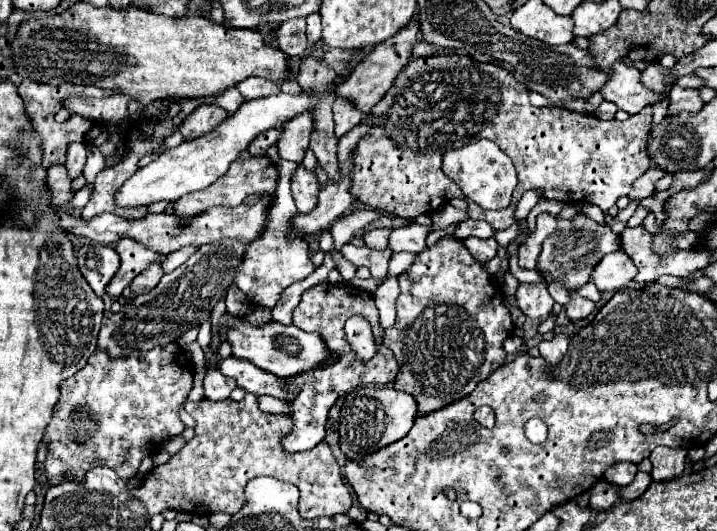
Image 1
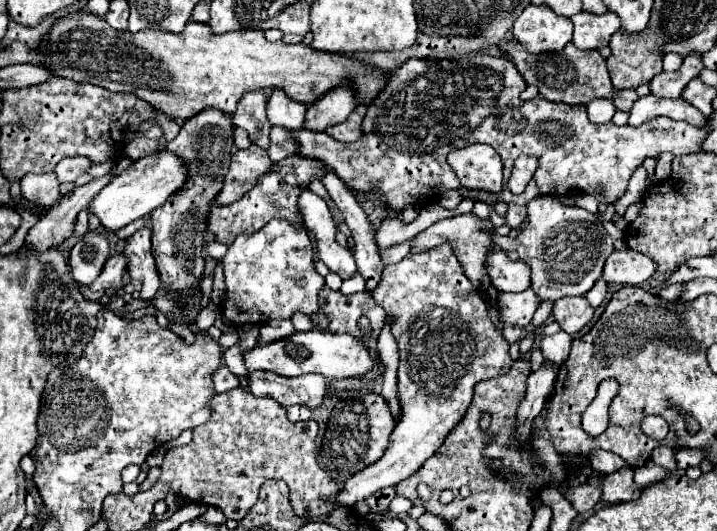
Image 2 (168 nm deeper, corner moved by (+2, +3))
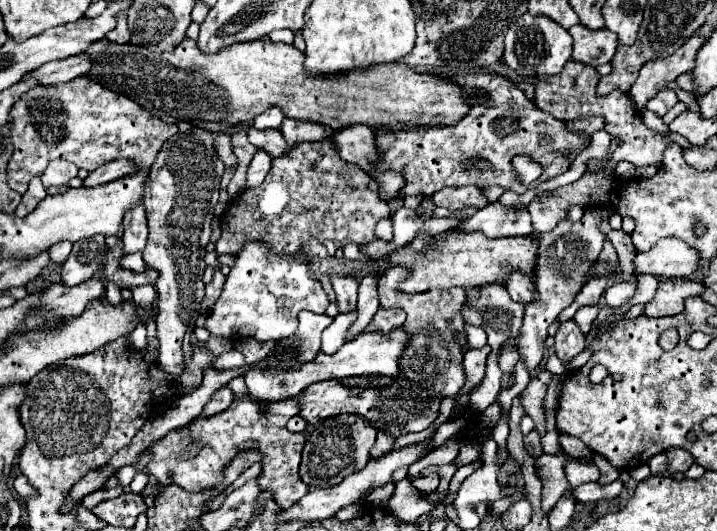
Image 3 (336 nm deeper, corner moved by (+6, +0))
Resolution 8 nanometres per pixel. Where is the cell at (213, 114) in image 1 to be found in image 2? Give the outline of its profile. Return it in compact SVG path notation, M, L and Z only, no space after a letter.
M204 109L198 117L190 117L176 135L168 143L168 151L176 153L186 161L188 167L188 181L186 185L170 197L164 205L150 213L152 225L152 251L156 259L156 267L160 279L166 289L180 293L192 307L184 309L186 319L192 323L200 311L200 289L198 281L204 273L204 219L212 205L208 205L218 191L222 189L222 179L230 167L230 149L234 145L234 129L232 117L226 113L218 113L218 109Z

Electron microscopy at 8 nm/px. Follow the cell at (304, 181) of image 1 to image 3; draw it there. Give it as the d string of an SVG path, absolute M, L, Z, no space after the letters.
M334 276L332 286L336 292L336 304L338 312L352 312L356 308L356 296L358 296L358 282L352 276Z

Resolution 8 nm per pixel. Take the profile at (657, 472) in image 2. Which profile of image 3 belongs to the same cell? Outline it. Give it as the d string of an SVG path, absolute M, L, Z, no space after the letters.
M680 448L666 450L666 456L670 462L670 468L668 468L670 472L686 472L694 464L694 458L690 456L690 452L680 450Z

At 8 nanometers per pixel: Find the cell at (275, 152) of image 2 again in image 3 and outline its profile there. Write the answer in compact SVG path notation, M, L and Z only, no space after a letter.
M256 152L254 160L248 166L248 174L246 174L246 186L254 188L258 184L262 184L262 180L266 178L266 174L270 172L270 164L272 158L266 152Z

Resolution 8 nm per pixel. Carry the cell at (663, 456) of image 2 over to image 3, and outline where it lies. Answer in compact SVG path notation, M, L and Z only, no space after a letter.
M656 454L656 456L652 456L650 458L650 462L648 462L648 466L650 466L650 470L652 470L652 474L668 474L668 460L666 460L666 454Z

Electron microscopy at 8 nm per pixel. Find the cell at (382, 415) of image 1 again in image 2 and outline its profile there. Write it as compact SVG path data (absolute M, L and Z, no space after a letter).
M360 393L358 397L348 397L348 399L338 401L336 407L332 409L332 415L328 419L328 429L322 439L322 449L318 455L320 465L326 471L332 471L336 475L354 475L354 473L366 469L368 465L378 461L382 457L382 453L386 451L386 445L390 445L390 433L394 431L394 425L396 425L396 417L390 413L390 405L382 395Z

